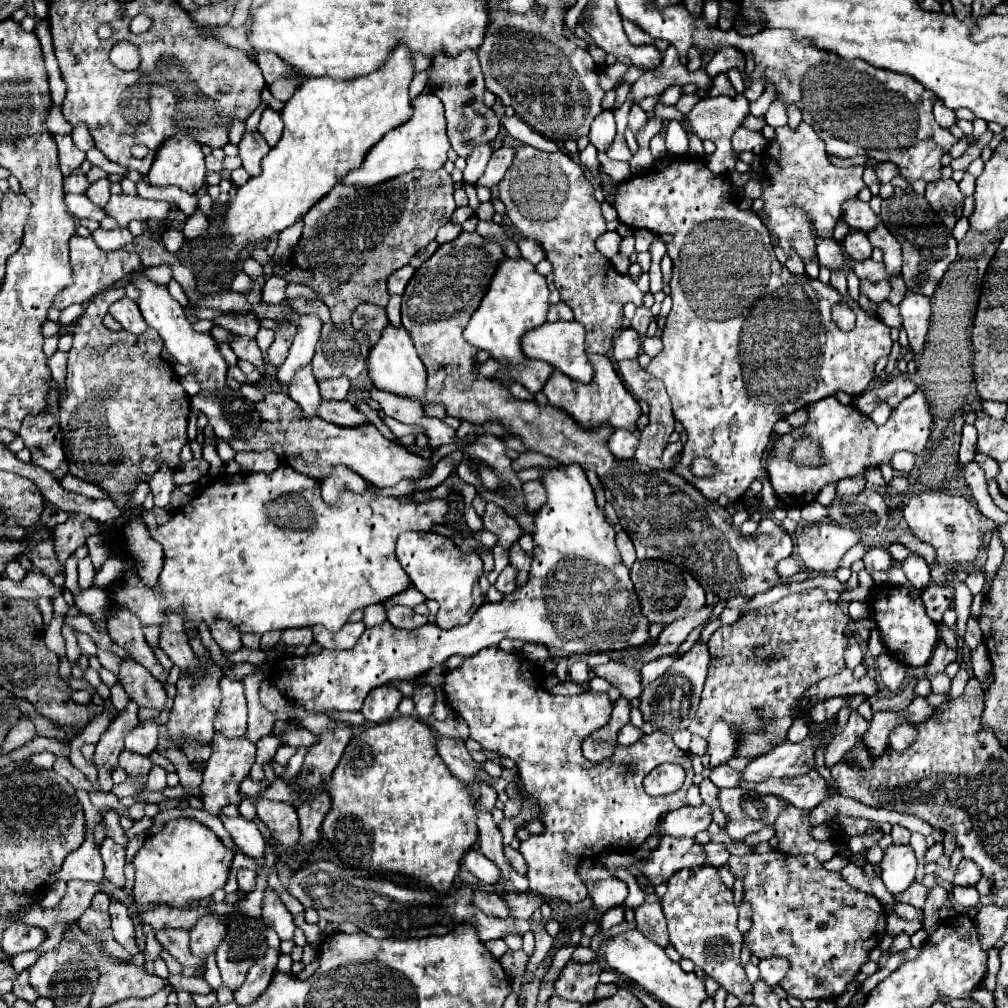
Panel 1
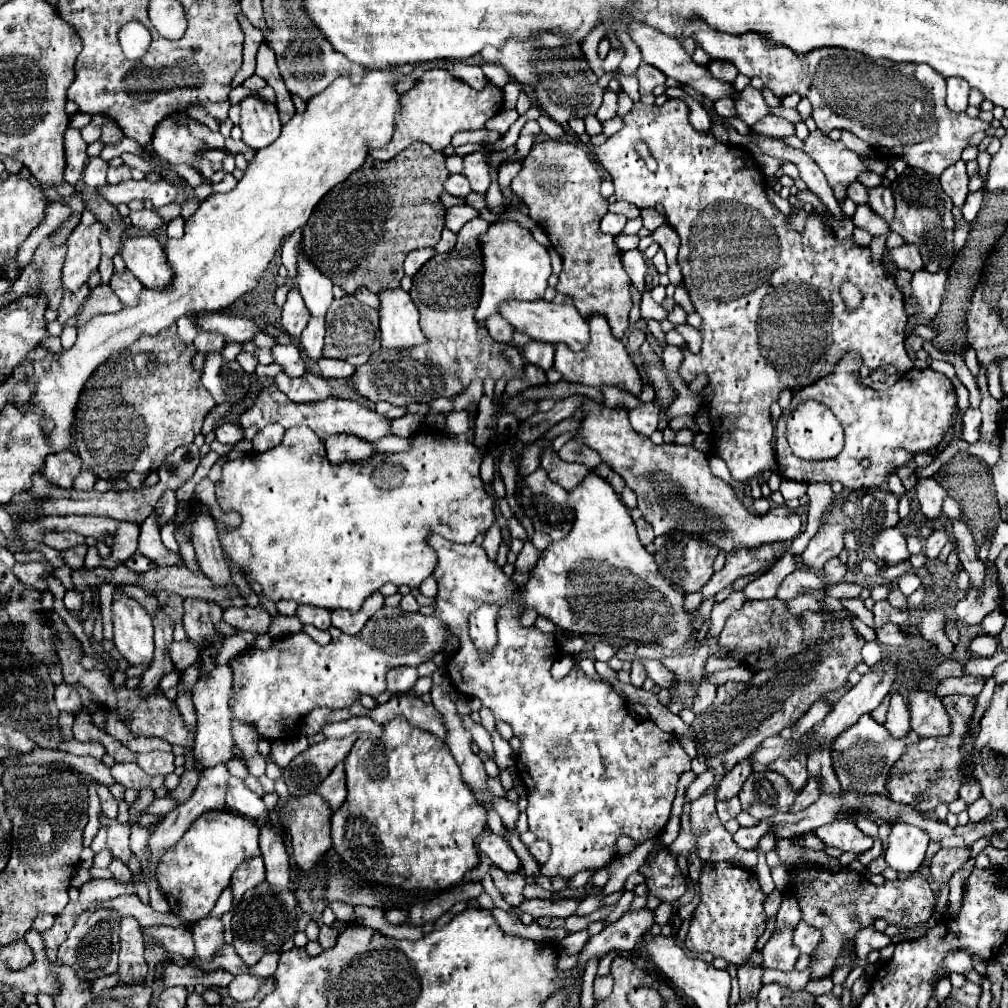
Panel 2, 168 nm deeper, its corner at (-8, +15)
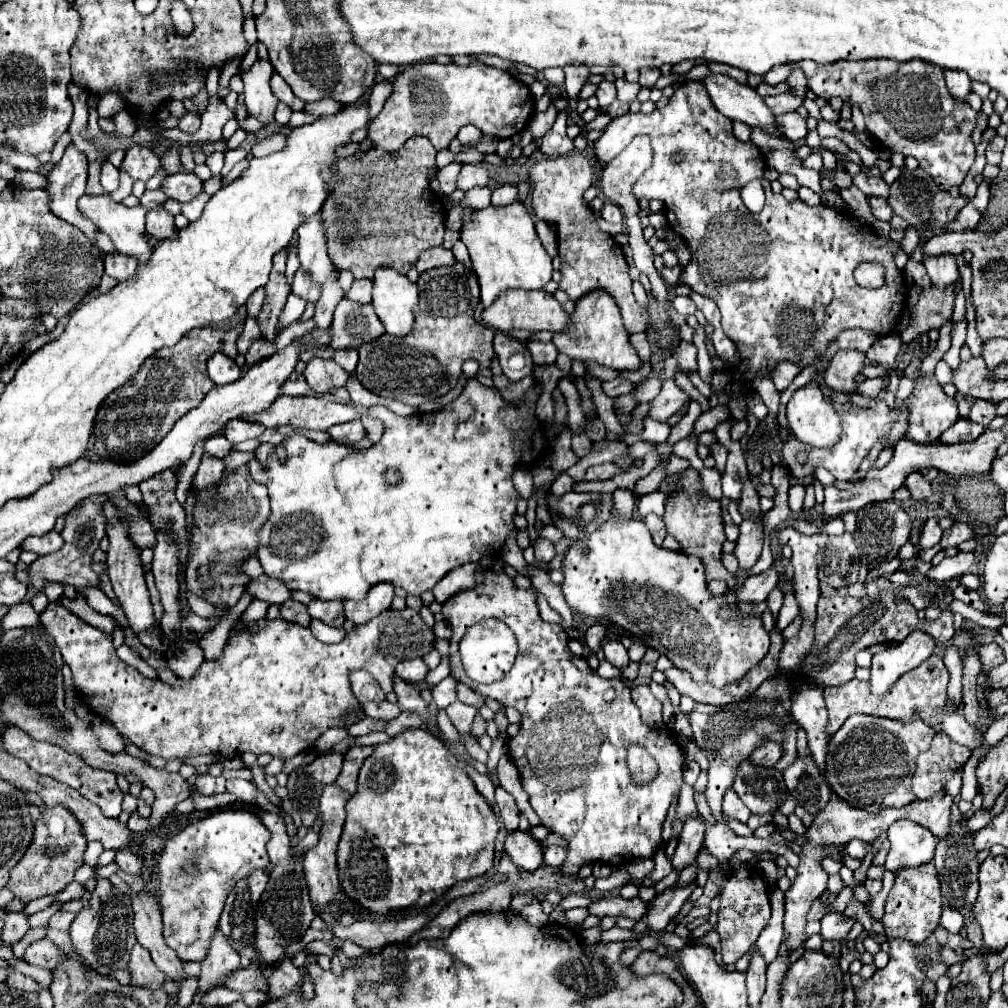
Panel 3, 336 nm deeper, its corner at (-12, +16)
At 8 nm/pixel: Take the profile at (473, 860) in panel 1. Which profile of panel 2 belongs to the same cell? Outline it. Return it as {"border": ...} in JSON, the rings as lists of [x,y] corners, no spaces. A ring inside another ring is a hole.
{"border":[[[488,833],[480,843],[478,843],[478,849],[488,855],[492,859],[492,863],[508,873],[512,871],[518,871],[522,867],[522,861],[520,857],[516,857],[514,849],[510,847],[510,843],[500,837],[500,835],[494,835],[494,833]]]}

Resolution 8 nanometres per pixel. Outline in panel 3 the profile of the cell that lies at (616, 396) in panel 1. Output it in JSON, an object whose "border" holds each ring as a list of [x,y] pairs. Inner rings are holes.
{"border":[[[596,290],[580,298],[580,302],[576,302],[576,310],[572,312],[572,322],[574,322],[572,330],[556,332],[552,338],[560,354],[566,354],[570,360],[580,360],[584,364],[592,360],[600,366],[614,370],[636,372],[640,368],[642,362],[628,342],[628,332],[622,326],[620,310],[616,302],[612,302],[612,296],[608,296],[604,290]]]}

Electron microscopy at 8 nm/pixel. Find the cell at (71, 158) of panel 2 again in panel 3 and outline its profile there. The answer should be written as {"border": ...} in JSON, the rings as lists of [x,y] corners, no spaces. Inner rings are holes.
{"border":[[[68,144],[62,160],[52,168],[48,176],[50,182],[48,194],[52,198],[50,210],[58,218],[80,228],[92,242],[96,242],[98,228],[90,220],[86,220],[76,206],[76,200],[84,194],[86,178],[88,178],[86,154],[80,152],[74,144]]]}

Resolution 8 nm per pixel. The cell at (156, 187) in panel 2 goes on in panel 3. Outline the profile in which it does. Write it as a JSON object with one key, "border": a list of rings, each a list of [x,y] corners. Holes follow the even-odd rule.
{"border":[[[178,172],[168,176],[166,182],[160,186],[160,190],[166,194],[166,198],[184,204],[200,194],[202,180],[194,172]]]}

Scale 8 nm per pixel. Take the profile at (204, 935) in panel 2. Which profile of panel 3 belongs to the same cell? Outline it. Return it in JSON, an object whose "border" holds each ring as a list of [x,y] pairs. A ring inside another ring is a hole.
{"border":[[[216,928],[212,936],[212,944],[208,946],[208,956],[200,964],[202,964],[202,972],[200,972],[198,990],[208,992],[214,986],[220,986],[224,976],[240,968],[240,956],[238,952],[234,952],[228,940],[224,940],[224,934]]]}

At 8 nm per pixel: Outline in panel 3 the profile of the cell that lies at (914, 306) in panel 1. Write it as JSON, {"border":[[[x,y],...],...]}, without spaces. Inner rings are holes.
{"border":[[[954,256],[926,258],[924,266],[928,270],[932,286],[936,286],[936,288],[948,288],[958,278],[958,264],[956,264]]]}

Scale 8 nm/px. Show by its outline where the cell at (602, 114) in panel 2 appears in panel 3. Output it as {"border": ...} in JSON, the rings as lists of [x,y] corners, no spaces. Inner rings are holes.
{"border":[[[604,80],[604,82],[600,82],[596,96],[598,96],[598,100],[600,100],[600,108],[604,110],[604,108],[608,108],[608,106],[616,100],[616,86],[614,86],[612,82]]]}

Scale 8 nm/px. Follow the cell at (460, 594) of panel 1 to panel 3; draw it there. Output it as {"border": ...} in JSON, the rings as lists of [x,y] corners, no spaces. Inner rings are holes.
{"border":[[[478,570],[476,582],[476,588],[458,592],[442,604],[442,616],[454,632],[450,638],[452,676],[472,690],[498,700],[502,706],[512,706],[522,714],[520,734],[510,740],[508,752],[520,770],[522,788],[528,792],[530,804],[540,816],[542,826],[568,842],[566,864],[560,866],[560,872],[572,876],[578,874],[582,866],[594,862],[606,862],[610,866],[616,866],[624,862],[618,858],[650,858],[662,842],[662,822],[668,814],[672,798],[678,796],[680,786],[684,784],[684,752],[680,744],[664,728],[648,728],[640,720],[640,712],[630,698],[630,688],[620,678],[600,678],[596,672],[592,672],[584,658],[578,658],[568,650],[568,634],[564,632],[564,628],[558,624],[546,624],[540,618],[534,588],[518,588],[504,570]],[[484,618],[498,618],[506,622],[506,626],[514,632],[518,640],[518,656],[512,670],[506,674],[506,682],[478,684],[466,676],[462,660],[458,658],[458,644],[464,632]],[[608,690],[610,694],[614,694],[610,700],[606,700]],[[632,744],[640,744],[654,758],[658,774],[652,782],[634,782],[630,778],[626,758]]]}

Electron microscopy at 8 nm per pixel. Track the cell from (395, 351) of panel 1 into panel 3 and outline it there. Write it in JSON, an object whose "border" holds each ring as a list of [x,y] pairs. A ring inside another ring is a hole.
{"border":[[[378,268],[372,282],[372,306],[386,334],[406,336],[414,326],[414,306],[418,304],[416,284],[390,268]]]}

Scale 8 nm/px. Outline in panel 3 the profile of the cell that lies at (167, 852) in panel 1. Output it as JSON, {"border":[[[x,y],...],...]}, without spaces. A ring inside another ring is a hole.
{"border":[[[218,810],[172,836],[158,860],[160,906],[164,938],[180,960],[200,962],[206,956],[212,932],[234,884],[256,868],[268,866],[266,842],[270,832],[262,820],[248,810]]]}

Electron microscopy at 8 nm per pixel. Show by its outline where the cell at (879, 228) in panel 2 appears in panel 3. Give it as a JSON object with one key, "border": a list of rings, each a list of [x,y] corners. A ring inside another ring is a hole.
{"border":[[[868,198],[868,204],[870,204],[870,210],[872,210],[872,216],[876,220],[884,220],[884,222],[890,222],[892,218],[892,208],[888,206],[888,202],[884,198]]]}

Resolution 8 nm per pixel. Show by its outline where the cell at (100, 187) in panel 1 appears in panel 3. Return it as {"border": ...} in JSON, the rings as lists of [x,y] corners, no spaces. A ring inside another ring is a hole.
{"border":[[[136,144],[130,150],[126,150],[126,158],[120,166],[120,170],[126,172],[132,180],[142,182],[152,178],[158,168],[160,168],[158,156],[148,146],[136,146]]]}

